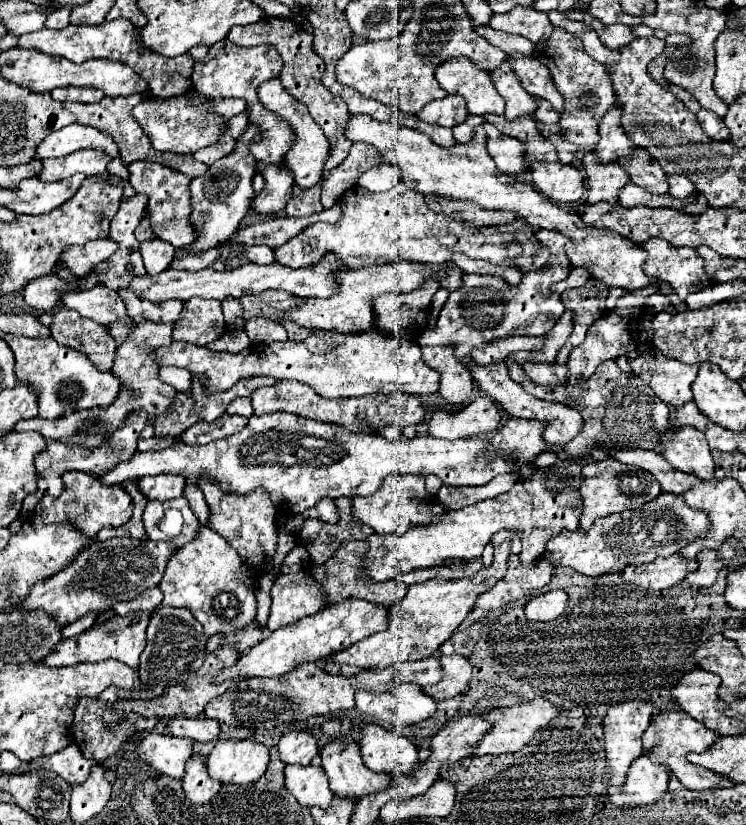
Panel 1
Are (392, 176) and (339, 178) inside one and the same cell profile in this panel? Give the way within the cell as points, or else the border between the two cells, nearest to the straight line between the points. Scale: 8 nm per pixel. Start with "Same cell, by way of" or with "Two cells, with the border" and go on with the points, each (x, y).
Two cells, with the border (357, 186), (359, 178), (364, 171), (385, 162)

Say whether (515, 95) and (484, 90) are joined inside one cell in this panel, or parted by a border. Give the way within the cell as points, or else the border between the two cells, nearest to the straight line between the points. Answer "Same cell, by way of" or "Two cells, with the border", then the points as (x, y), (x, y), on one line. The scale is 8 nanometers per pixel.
Two cells, with the border (489, 72), (494, 87), (496, 87), (498, 93), (502, 96), (502, 99), (504, 99), (505, 101), (505, 116)

